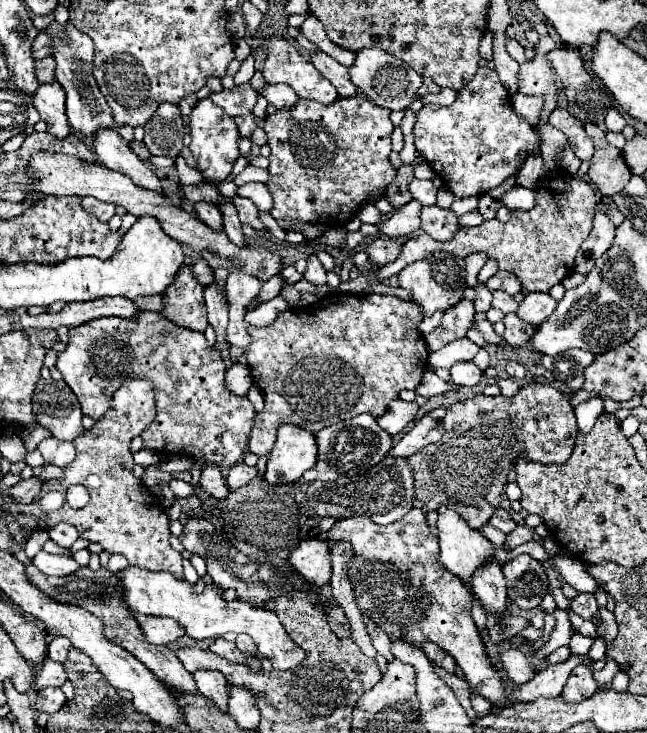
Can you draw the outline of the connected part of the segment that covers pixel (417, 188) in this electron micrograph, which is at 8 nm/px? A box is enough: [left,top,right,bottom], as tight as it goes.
[408,178,438,204]

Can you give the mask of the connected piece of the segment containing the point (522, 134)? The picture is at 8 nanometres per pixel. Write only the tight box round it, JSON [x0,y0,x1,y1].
[414,68,540,198]

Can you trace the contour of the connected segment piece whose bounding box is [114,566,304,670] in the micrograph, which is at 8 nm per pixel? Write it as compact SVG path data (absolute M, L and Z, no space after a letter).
M128 566L124 570L118 570L114 576L120 580L124 592L122 600L132 612L174 618L194 640L218 638L226 632L236 632L236 634L244 632L254 638L258 652L268 660L272 660L272 668L276 670L296 668L304 660L302 648L298 648L298 644L290 640L290 636L286 634L274 612L254 608L248 602L240 602L240 600L224 602L220 598L220 588L216 584L206 586L202 594L196 594L192 590L192 584L188 584L186 580L176 580L170 572L152 572L140 566Z

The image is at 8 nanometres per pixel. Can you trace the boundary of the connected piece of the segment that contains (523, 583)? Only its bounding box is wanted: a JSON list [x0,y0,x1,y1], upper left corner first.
[502,554,548,608]

